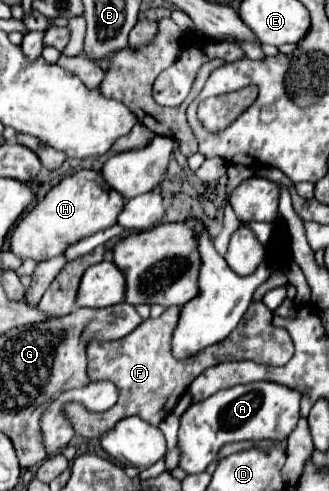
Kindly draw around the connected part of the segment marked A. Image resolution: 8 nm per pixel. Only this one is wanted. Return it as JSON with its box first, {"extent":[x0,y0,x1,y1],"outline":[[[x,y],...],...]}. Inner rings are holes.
{"extent":[178,382,300,474],"outline":[[[254,382],[244,386],[232,386],[216,392],[214,396],[190,406],[180,418],[178,448],[180,468],[186,474],[204,472],[210,462],[216,460],[222,446],[240,440],[286,440],[300,420],[300,396],[298,392],[274,384]]]}

